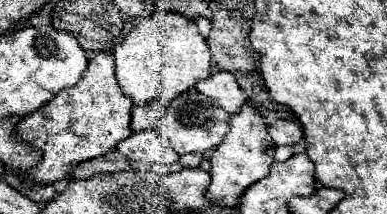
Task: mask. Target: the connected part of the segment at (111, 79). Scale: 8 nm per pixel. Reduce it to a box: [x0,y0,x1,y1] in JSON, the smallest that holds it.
[17,52,133,184]

